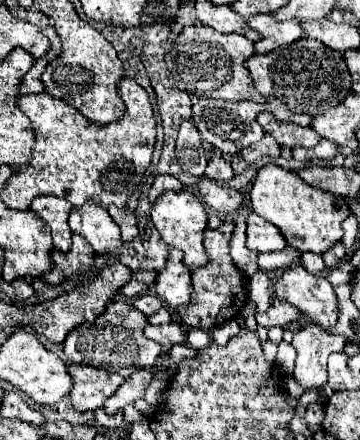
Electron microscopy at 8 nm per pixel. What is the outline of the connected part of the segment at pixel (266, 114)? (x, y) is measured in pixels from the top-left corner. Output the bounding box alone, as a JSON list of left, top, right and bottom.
[258,111,322,147]

